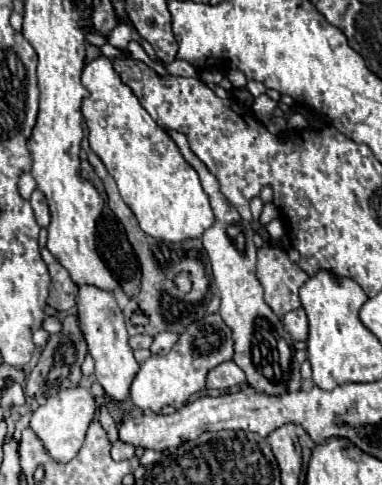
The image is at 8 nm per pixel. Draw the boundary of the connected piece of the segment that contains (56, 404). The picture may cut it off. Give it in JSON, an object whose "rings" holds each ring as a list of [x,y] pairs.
{"rings":[[[71,387],[59,391],[55,397],[49,397],[47,403],[33,413],[29,427],[37,433],[37,437],[41,437],[41,441],[45,441],[45,447],[49,449],[49,455],[53,459],[69,461],[79,453],[95,415],[97,415],[97,403],[93,393],[85,387]]]}

